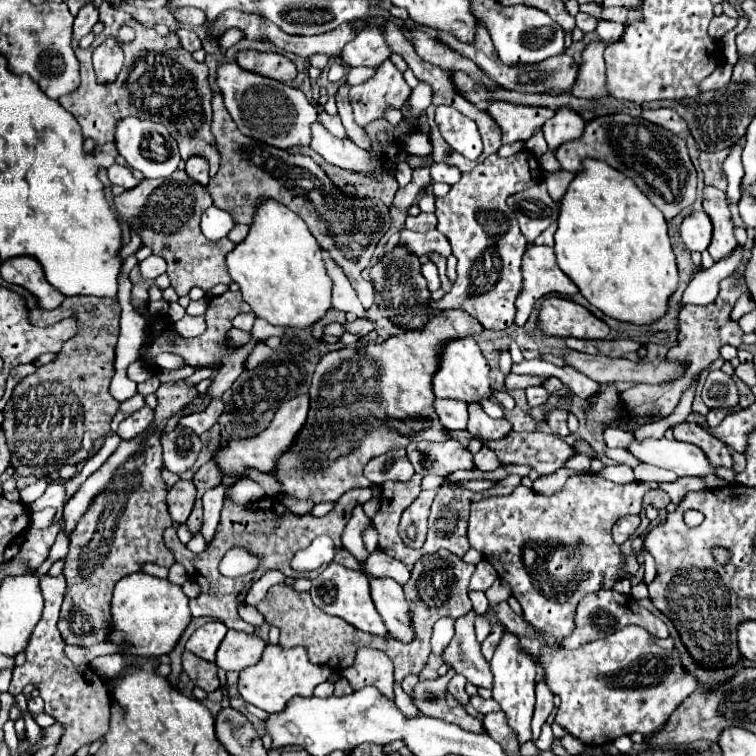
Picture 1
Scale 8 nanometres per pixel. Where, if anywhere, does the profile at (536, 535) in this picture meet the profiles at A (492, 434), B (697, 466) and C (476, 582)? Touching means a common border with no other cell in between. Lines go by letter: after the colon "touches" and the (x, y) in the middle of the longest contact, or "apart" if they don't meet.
A: apart
B: touches (689, 476)
C: touches (492, 566)

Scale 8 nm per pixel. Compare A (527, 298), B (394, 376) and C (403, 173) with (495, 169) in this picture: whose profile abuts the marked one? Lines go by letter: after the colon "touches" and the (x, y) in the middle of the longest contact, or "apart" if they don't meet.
A: touches (520, 286)
B: touches (468, 314)
C: apart

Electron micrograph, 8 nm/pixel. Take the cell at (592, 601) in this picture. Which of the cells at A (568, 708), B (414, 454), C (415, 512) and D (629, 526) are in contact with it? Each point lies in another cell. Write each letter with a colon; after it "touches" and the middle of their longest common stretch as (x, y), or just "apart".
A: touches (614, 632)
B: apart
C: apart
D: apart

